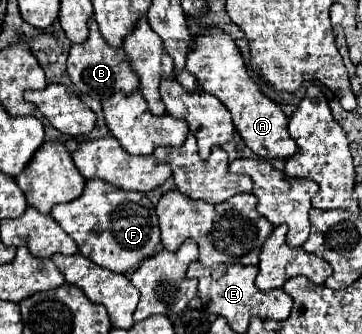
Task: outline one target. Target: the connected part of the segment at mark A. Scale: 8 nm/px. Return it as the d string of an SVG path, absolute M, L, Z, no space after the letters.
M211 29L205 35L197 37L191 53L187 55L185 69L191 75L195 75L199 87L205 93L215 95L229 109L237 133L255 155L259 155L265 161L271 161L271 159L289 159L291 155L297 153L297 145L287 133L285 113L279 109L279 105L267 99L253 83L253 79L247 75L243 57L233 39L229 39L217 29Z

